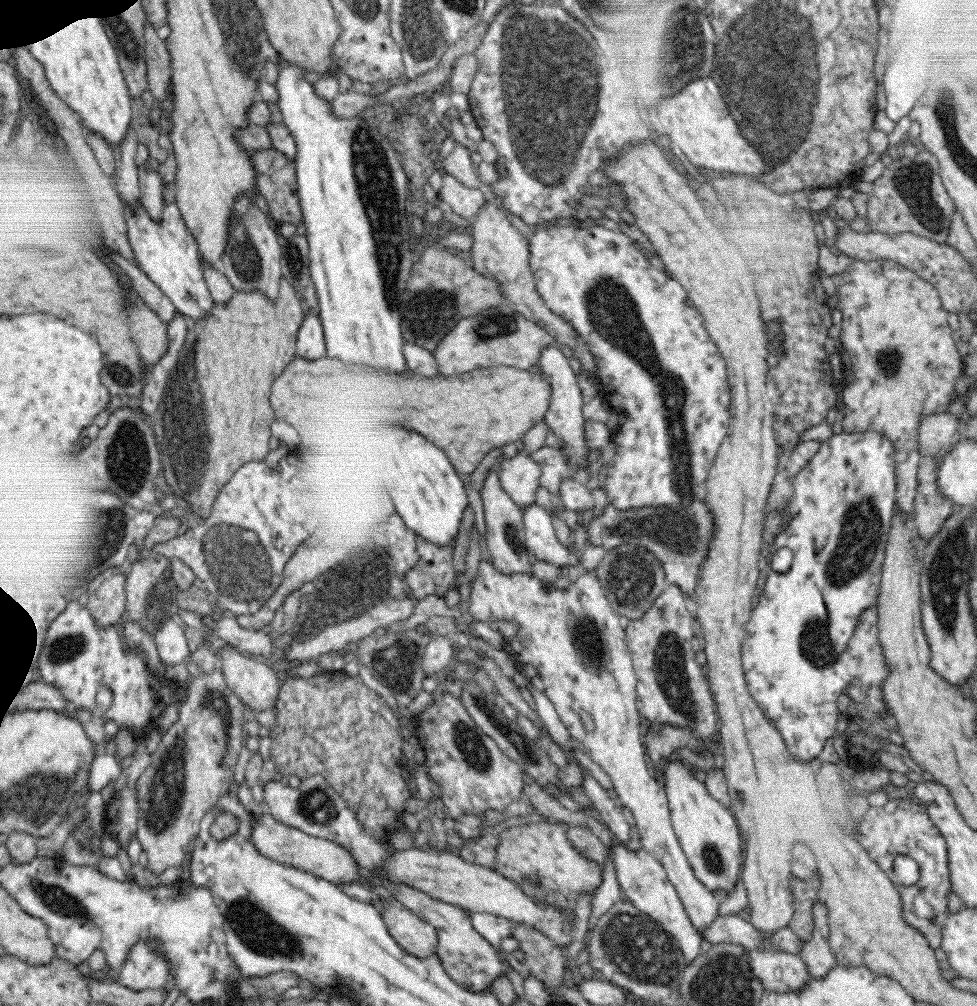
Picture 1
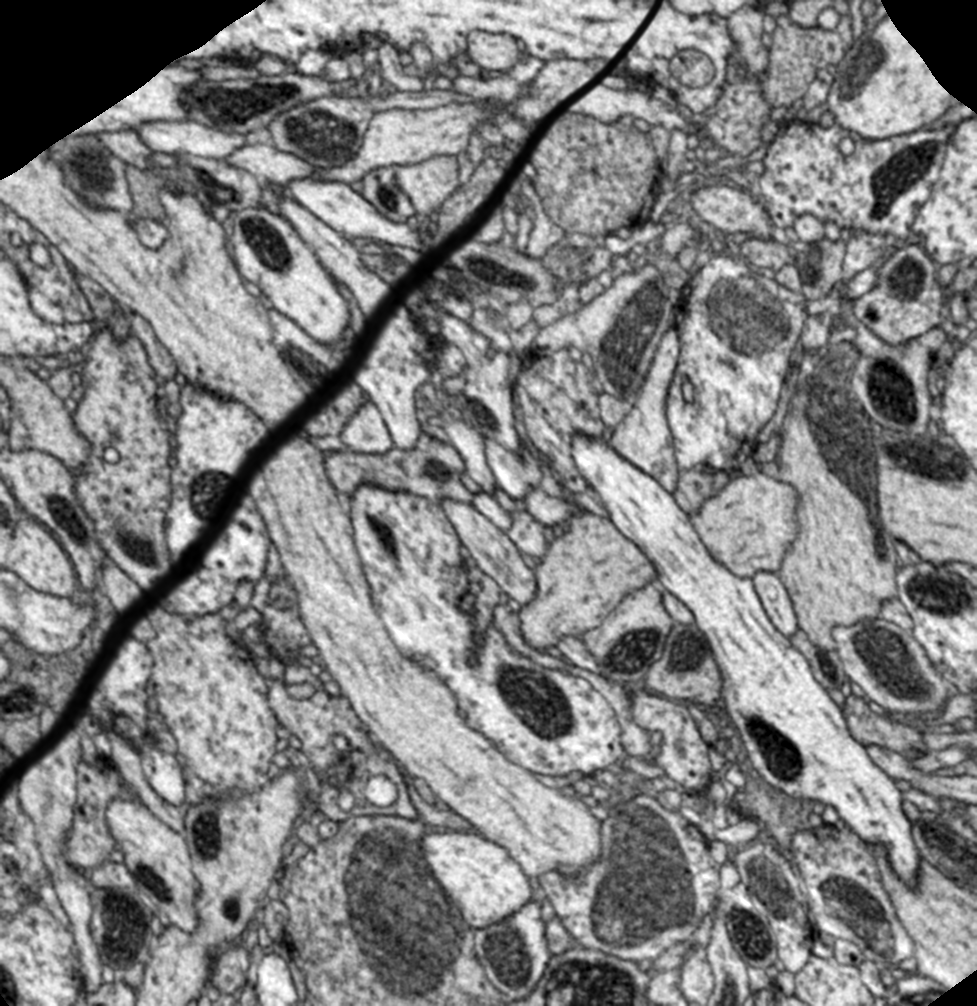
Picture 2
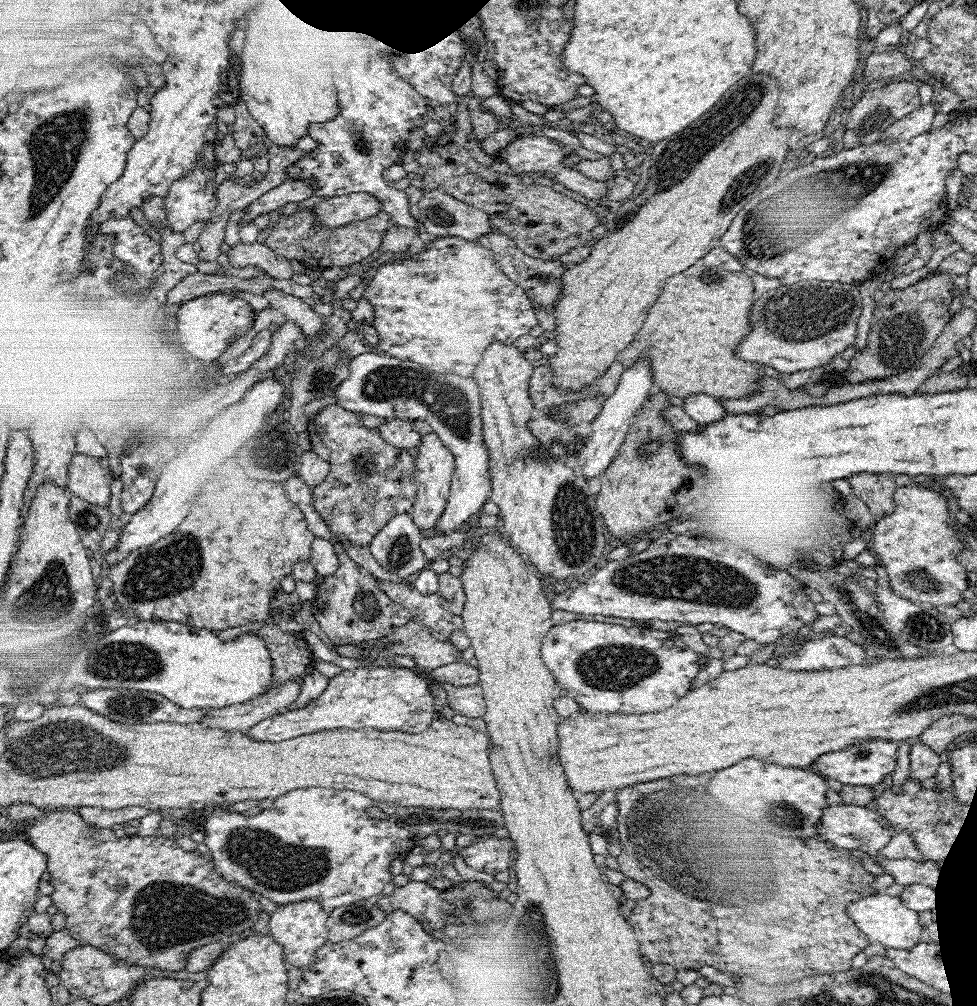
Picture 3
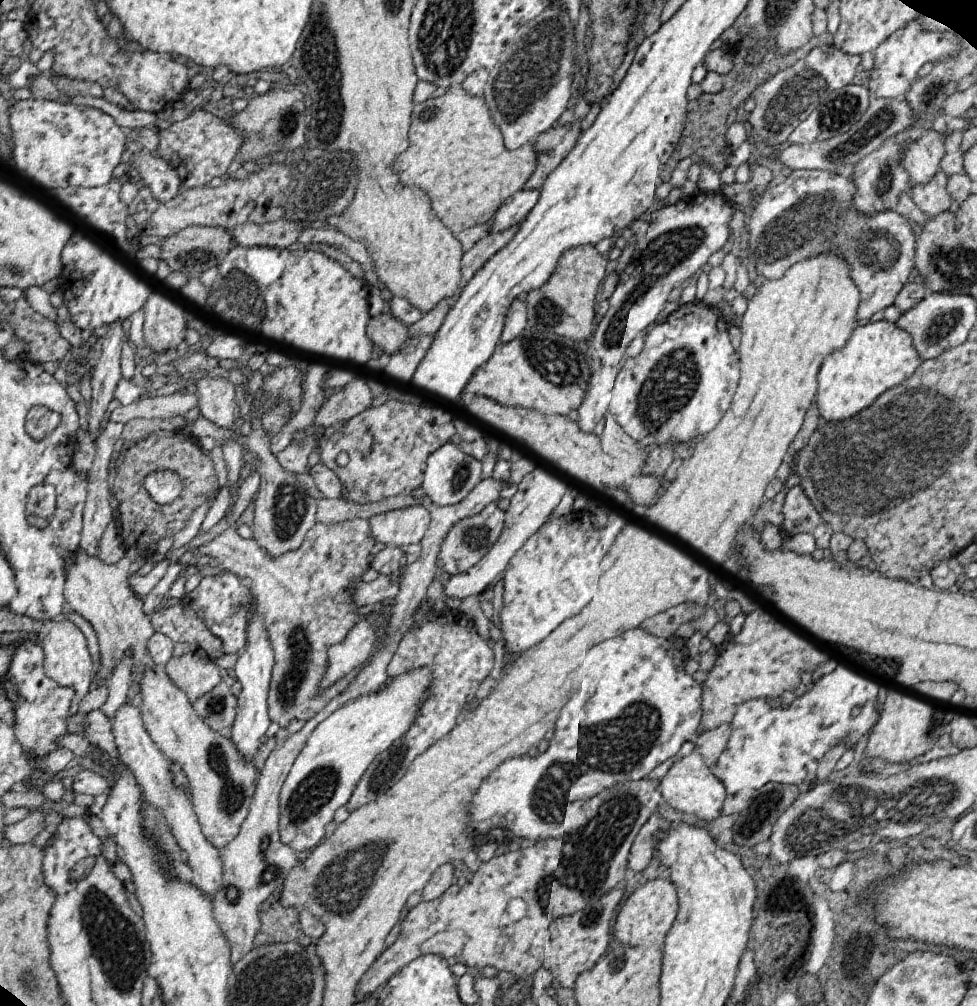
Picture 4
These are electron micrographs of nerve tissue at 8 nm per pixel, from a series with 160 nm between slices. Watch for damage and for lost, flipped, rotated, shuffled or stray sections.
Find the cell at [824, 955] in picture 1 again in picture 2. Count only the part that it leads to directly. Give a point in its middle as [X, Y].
[125, 146]

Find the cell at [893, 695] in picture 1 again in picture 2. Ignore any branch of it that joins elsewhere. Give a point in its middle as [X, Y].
[40, 421]

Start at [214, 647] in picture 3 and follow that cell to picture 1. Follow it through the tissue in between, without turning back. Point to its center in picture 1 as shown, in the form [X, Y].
[709, 835]

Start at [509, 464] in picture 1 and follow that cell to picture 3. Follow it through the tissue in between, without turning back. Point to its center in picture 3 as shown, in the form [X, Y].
[379, 384]

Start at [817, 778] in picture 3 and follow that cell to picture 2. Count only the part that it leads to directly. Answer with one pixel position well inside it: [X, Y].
[479, 874]

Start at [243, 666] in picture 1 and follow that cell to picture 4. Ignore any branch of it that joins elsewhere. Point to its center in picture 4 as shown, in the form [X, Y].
[165, 327]

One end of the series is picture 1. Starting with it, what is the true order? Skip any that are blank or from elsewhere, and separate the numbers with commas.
1, 2, 4, 3

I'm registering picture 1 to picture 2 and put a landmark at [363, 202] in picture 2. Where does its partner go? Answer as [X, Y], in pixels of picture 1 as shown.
[614, 866]

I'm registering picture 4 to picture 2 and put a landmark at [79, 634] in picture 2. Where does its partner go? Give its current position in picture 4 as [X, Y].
[714, 859]

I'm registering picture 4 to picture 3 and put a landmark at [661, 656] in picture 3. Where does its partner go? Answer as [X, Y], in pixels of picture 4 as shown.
[699, 326]

